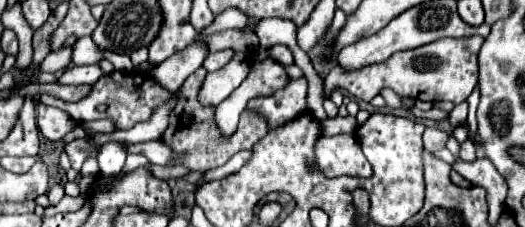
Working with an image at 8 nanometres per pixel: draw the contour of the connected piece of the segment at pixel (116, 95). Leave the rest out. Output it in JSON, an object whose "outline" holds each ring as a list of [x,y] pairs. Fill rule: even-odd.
{"outline":[[[110,72],[106,76],[102,76],[96,86],[92,88],[92,92],[80,100],[80,102],[65,102],[58,98],[53,98],[48,94],[40,95],[39,101],[49,105],[54,106],[54,108],[60,108],[64,112],[68,112],[76,122],[88,122],[88,120],[100,120],[100,118],[112,118],[116,122],[116,126],[120,130],[128,130],[132,128],[136,122],[144,122],[152,116],[152,112],[156,110],[158,104],[166,102],[170,98],[170,92],[162,90],[158,84],[154,84],[146,74],[140,74],[138,76],[130,76],[130,74],[124,74],[124,72]],[[98,104],[106,104],[106,112],[98,112],[96,106]]]}

